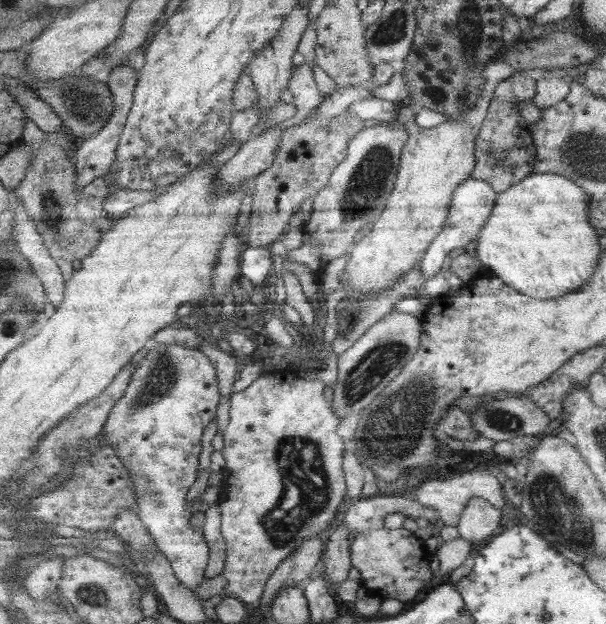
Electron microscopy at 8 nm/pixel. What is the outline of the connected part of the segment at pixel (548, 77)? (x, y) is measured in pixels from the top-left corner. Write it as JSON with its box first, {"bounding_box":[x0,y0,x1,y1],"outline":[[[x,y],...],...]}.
{"bounding_box":[533,71,569,110],"outline":[[[542,71],[535,74],[536,87],[533,104],[543,110],[561,102],[569,94],[569,80],[567,75]]]}

